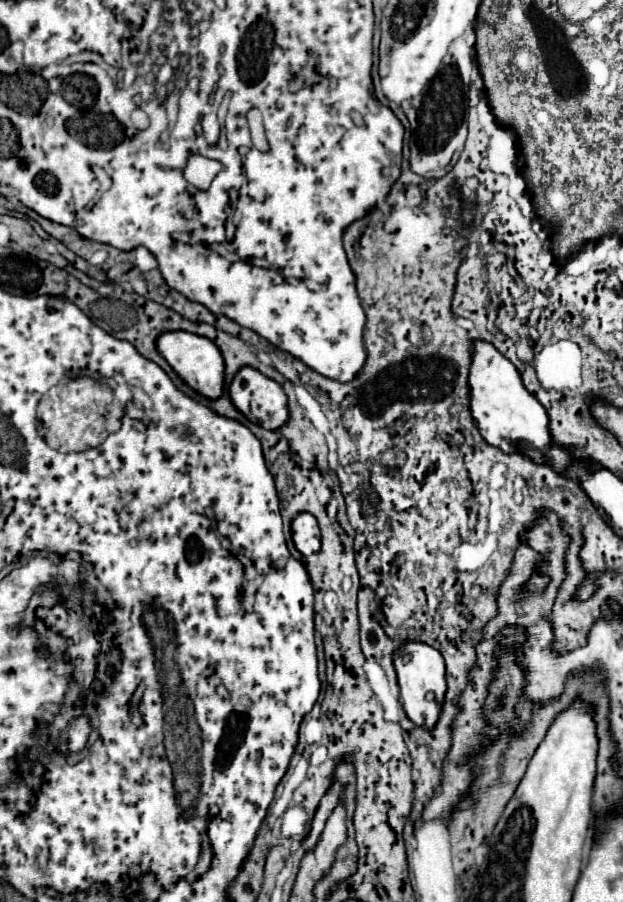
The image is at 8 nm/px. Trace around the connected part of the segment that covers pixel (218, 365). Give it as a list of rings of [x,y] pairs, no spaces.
[[[167,331],[157,339],[157,351],[165,357],[165,361],[177,371],[177,375],[197,393],[217,399],[223,393],[223,357],[217,345],[207,337],[185,333],[185,331]]]

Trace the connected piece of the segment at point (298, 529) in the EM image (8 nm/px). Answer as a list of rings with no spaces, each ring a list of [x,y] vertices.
[[[299,513],[291,525],[293,543],[305,557],[313,555],[321,547],[321,535],[317,527],[317,519],[311,513]]]

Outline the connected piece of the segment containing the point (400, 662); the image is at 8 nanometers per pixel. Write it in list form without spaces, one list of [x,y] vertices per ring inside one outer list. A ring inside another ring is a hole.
[[[407,641],[399,647],[395,659],[393,659],[395,671],[397,671],[397,681],[401,689],[401,703],[407,713],[407,717],[415,725],[423,725],[425,729],[431,729],[441,713],[441,703],[445,697],[445,663],[443,657],[437,649],[429,647],[427,643],[421,641]],[[433,693],[433,699],[427,699],[427,695]]]

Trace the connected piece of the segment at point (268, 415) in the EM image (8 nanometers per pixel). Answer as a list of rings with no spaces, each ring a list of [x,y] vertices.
[[[241,367],[229,385],[233,405],[265,429],[279,429],[287,419],[287,397],[281,385],[253,367]]]

